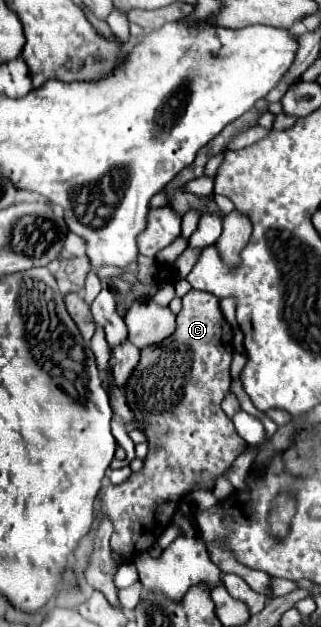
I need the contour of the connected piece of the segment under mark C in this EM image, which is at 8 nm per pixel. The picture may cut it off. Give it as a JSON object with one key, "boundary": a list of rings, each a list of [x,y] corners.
{"boundary":[[[189,290],[183,296],[183,308],[177,314],[177,330],[173,338],[167,338],[159,346],[147,346],[141,350],[141,360],[127,382],[125,396],[137,420],[145,424],[149,454],[145,456],[143,468],[139,472],[131,474],[129,480],[119,486],[105,484],[97,496],[99,508],[111,518],[115,526],[115,532],[111,536],[111,548],[113,560],[117,564],[129,562],[137,554],[147,552],[159,540],[163,530],[171,524],[177,502],[195,488],[211,490],[215,478],[223,474],[245,450],[245,440],[235,434],[232,420],[221,409],[221,402],[231,386],[229,364],[233,358],[233,348],[227,344],[231,342],[231,338],[231,326],[221,314],[219,298],[209,292]]]}

